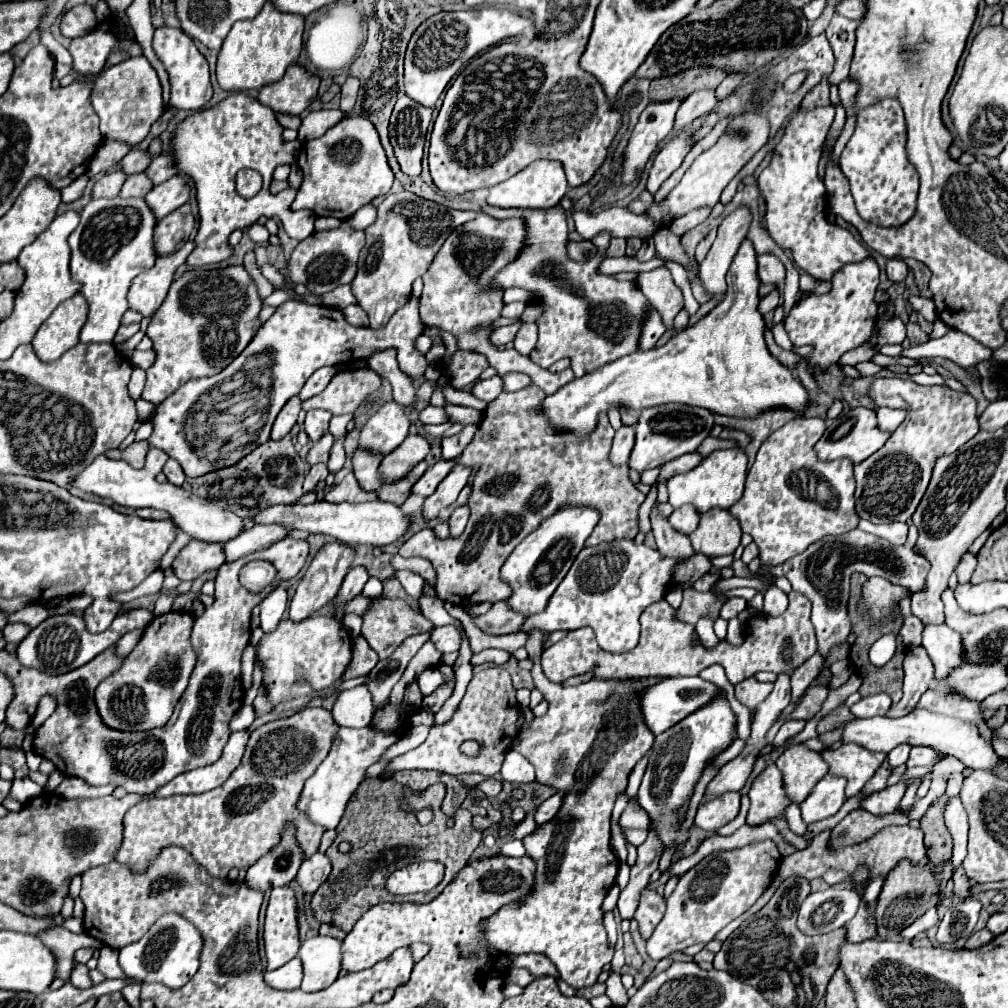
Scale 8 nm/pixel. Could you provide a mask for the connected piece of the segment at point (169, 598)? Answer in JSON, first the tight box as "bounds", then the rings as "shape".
{"bounds":[153,594,181,616],"shape":[[[161,594],[155,602],[153,614],[154,616],[160,616],[165,614],[166,612],[170,612],[172,609],[172,605],[174,600],[180,596],[181,594],[174,594],[174,595],[166,595]]]}

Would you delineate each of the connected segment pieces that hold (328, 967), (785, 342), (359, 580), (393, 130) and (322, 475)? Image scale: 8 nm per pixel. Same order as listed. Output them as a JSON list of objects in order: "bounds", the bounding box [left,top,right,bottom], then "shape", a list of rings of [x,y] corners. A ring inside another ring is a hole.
[{"bounds":[298,936,342,992],"shape":[[[312,936],[304,940],[298,952],[304,964],[304,992],[328,988],[342,968],[342,942],[332,936]]]},{"bounds":[772,322,793,351],"shape":[[[782,322],[773,325],[772,333],[773,333],[774,340],[778,346],[780,346],[784,350],[790,351],[792,349],[793,345],[785,331]]]},{"bounds":[334,566,368,620],"shape":[[[356,566],[346,574],[346,578],[342,582],[342,588],[340,588],[340,592],[334,600],[334,618],[336,620],[342,620],[344,604],[348,604],[348,600],[352,600],[352,596],[358,596],[362,592],[366,580],[368,580],[368,574],[362,566]]]},{"bounds":[390,96,432,176],"shape":[[[400,96],[390,116],[390,144],[398,158],[400,170],[408,176],[420,176],[422,150],[426,132],[432,120],[432,110],[416,104],[408,96]]]},{"bounds":[304,464,328,490],"shape":[[[314,464],[314,466],[310,468],[306,480],[304,480],[304,490],[312,490],[318,482],[326,480],[326,476],[328,476],[328,468],[326,468],[324,464]]]}]

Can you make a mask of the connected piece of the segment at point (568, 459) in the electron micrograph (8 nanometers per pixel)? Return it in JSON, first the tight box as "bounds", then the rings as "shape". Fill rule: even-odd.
{"bounds":[398,384,646,608],"shape":[[[530,384],[518,392],[502,392],[490,402],[472,442],[460,456],[462,464],[476,466],[476,460],[480,464],[468,502],[472,514],[462,536],[440,540],[432,530],[420,530],[400,546],[398,554],[402,558],[422,556],[432,562],[438,574],[434,590],[444,602],[466,608],[480,602],[494,604],[508,600],[512,588],[500,578],[502,564],[562,504],[584,504],[600,510],[600,522],[586,546],[614,538],[634,538],[638,534],[638,508],[646,494],[630,482],[628,466],[616,468],[608,460],[614,438],[608,416],[600,416],[596,432],[588,436],[556,432],[556,428],[548,428],[548,420],[540,412],[544,396],[542,388]]]}

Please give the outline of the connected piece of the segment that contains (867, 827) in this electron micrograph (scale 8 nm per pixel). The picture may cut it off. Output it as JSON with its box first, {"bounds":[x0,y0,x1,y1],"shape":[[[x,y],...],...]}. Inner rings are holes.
{"bounds":[830,808,908,848],"shape":[[[862,808],[852,810],[834,830],[832,830],[832,840],[830,846],[832,848],[844,848],[850,844],[858,844],[862,840],[868,840],[870,836],[874,836],[878,830],[882,830],[884,826],[900,826],[900,824],[908,824],[908,816],[894,812],[888,816],[874,816]]]}

